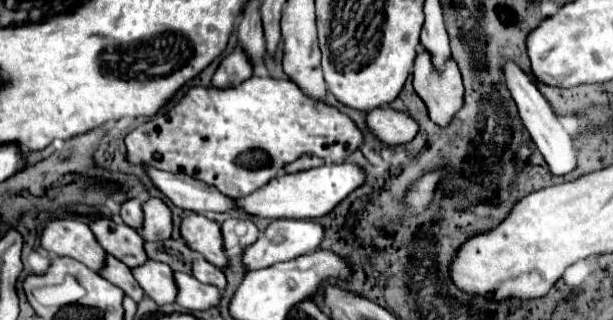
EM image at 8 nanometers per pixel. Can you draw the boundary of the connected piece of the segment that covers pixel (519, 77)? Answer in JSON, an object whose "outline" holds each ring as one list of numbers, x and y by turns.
{"outline":[[505,63,505,83,511,91,513,101,517,103,519,115,523,119,523,125,527,127,527,131,531,133,535,145,539,147,539,151,543,153,547,165,551,167,551,171,555,175,565,175,575,167,575,149,573,149,573,141,571,135,563,129,563,125,559,123,559,117,553,113,551,105,547,103,547,99,539,93,539,89,531,83,531,79,519,69,519,65,515,63]]}

